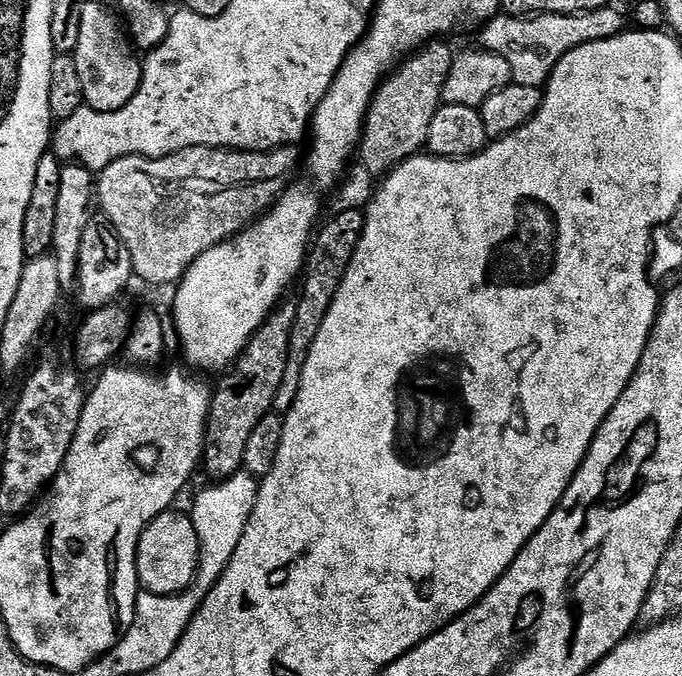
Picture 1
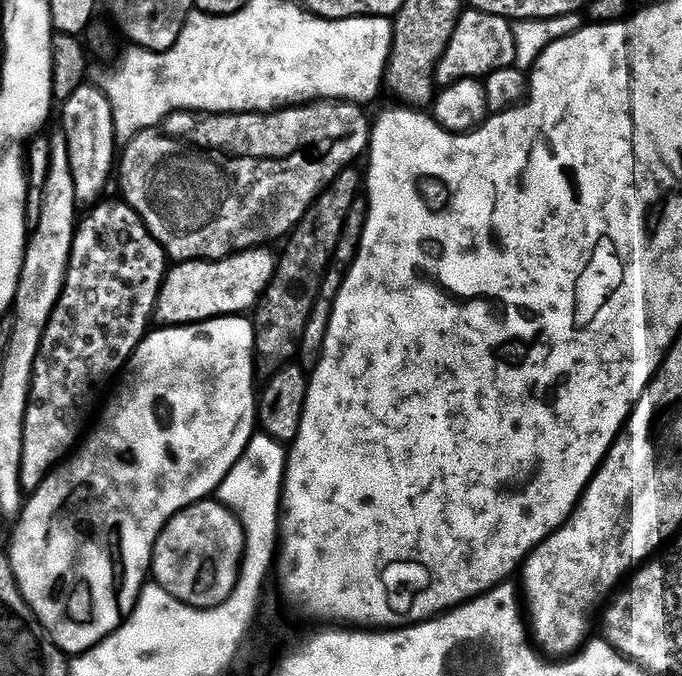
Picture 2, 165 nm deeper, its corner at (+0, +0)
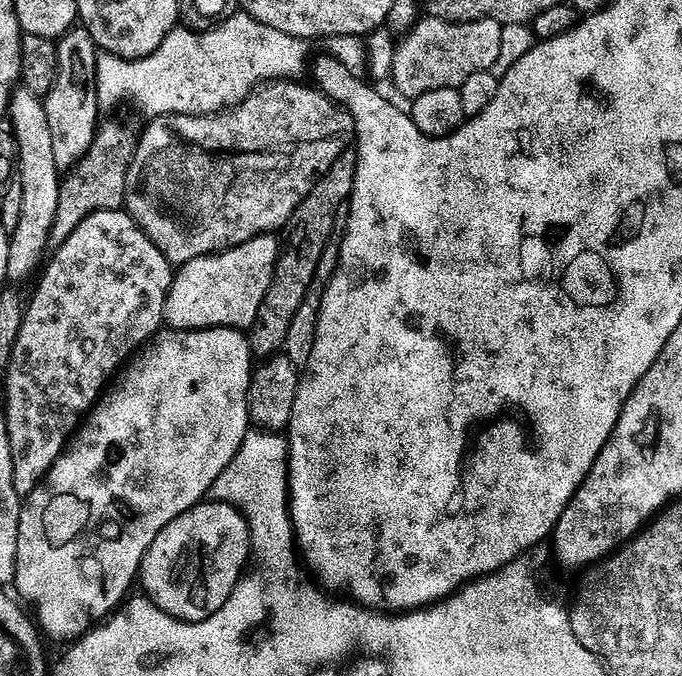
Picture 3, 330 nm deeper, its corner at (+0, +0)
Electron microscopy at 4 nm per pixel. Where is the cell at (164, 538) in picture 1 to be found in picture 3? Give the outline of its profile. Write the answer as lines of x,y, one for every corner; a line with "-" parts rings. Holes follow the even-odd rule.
201,502
190,511
184,512
170,526
166,526
154,538
150,550
144,555
144,562
140,565
139,583
144,583
147,599
155,602
166,614
175,620
182,620
186,624
197,624
209,620
234,594
242,579
241,573
227,572
227,568
235,566
239,560
253,559
252,530
248,524
248,517
235,508
233,504
217,504
215,502

